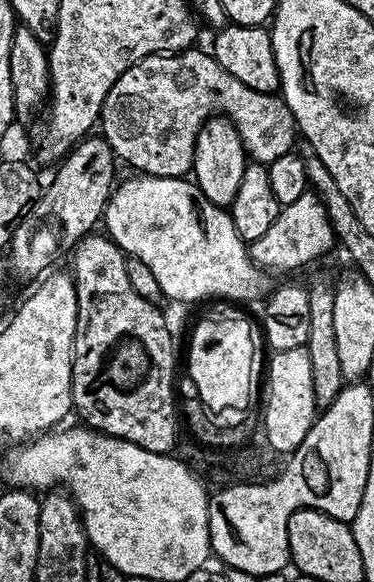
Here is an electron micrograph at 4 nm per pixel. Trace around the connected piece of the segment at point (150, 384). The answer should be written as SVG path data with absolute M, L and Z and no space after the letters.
M91 233L86 235L79 241L78 246L72 252L74 258L74 271L72 270L72 278L74 288L76 289L76 301L78 302L78 320L76 321L76 337L74 338L74 364L72 365L72 407L85 426L102 432L104 435L111 435L117 439L123 439L129 443L140 445L144 449L148 449L152 453L160 453L161 455L171 454L175 449L174 442L178 439L178 425L180 429L180 411L174 407L174 339L170 336L170 331L166 328L166 319L157 310L155 304L149 303L144 297L140 297L140 293L136 293L136 289L132 289L132 285L128 281L128 269L126 268L126 260L128 258L126 252L121 251L115 245L113 239L102 233Z

